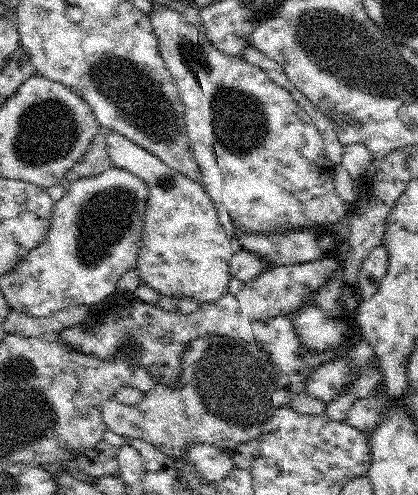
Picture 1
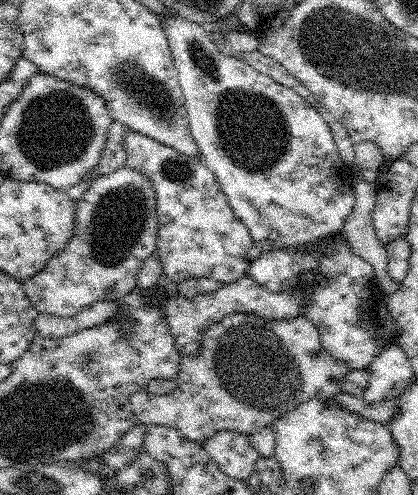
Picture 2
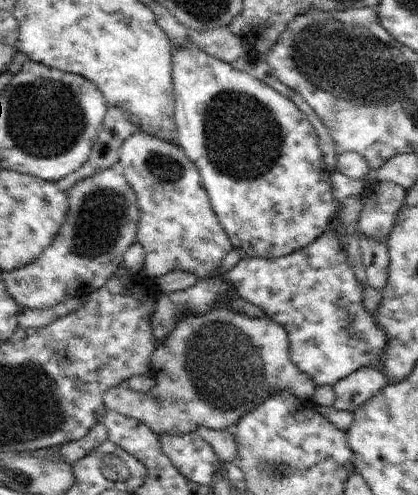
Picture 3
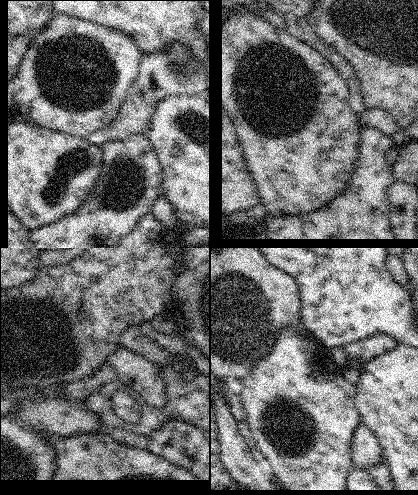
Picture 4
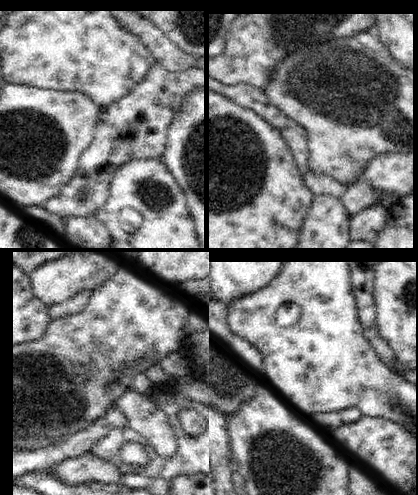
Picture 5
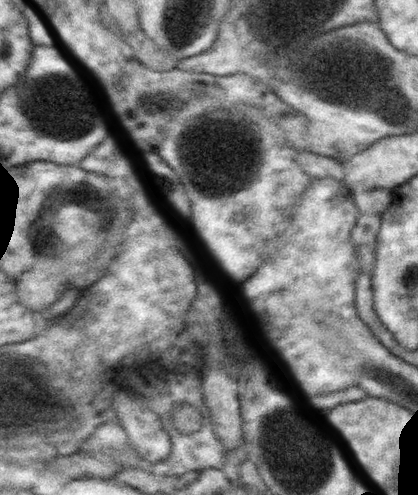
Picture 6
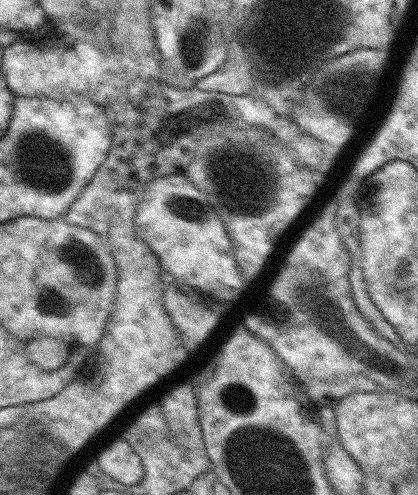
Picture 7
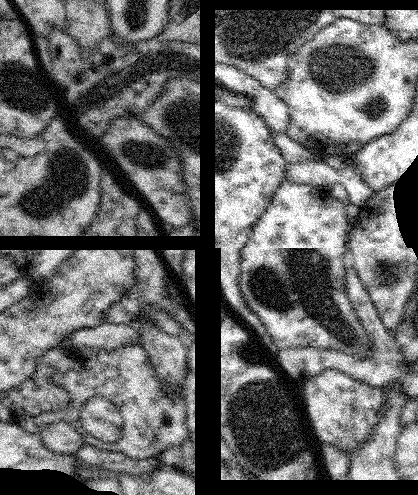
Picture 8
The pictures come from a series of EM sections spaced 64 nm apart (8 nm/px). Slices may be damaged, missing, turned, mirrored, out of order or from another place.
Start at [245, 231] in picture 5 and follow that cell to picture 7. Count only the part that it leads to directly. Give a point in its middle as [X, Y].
[267, 197]

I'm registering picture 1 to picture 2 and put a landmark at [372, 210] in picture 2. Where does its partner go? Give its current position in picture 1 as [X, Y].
[354, 211]

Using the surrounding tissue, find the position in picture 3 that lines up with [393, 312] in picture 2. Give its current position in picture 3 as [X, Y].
[369, 325]

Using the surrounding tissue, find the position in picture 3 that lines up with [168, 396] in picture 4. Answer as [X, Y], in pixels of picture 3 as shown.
[156, 452]

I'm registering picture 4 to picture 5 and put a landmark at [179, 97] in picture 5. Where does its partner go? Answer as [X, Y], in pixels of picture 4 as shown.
[227, 30]

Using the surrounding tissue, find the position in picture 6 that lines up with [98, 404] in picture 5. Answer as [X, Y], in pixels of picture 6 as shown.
[90, 402]

